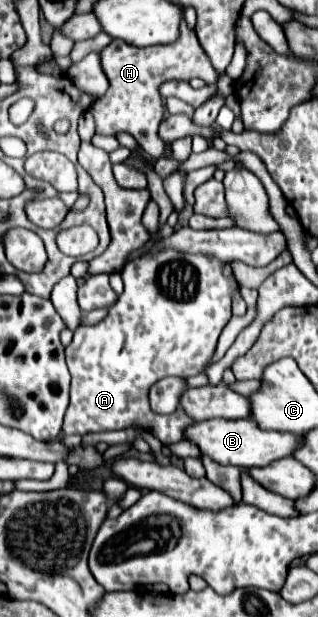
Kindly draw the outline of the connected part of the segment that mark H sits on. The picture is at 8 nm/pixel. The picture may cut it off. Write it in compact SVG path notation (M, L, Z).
M185 19L179 25L179 37L169 45L135 47L125 41L111 41L101 53L101 67L109 79L109 89L91 105L97 131L103 135L115 135L119 131L131 133L149 159L159 159L163 155L163 141L159 137L159 123L163 119L163 99L159 95L159 85L169 79L189 81L193 77L205 83L217 83L219 73L213 69L207 53L201 49L197 35Z

